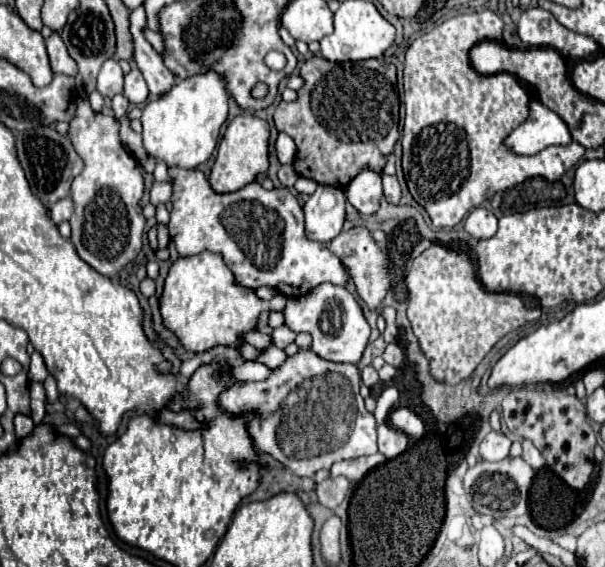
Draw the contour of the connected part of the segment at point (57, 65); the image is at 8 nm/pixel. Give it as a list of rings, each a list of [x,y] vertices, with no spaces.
[[[53,33],[53,35],[45,41],[45,45],[47,45],[47,55],[49,55],[51,69],[53,69],[55,73],[63,73],[63,75],[75,77],[75,73],[77,73],[77,63],[69,57],[69,53],[67,53],[61,37],[59,37],[57,33]]]

